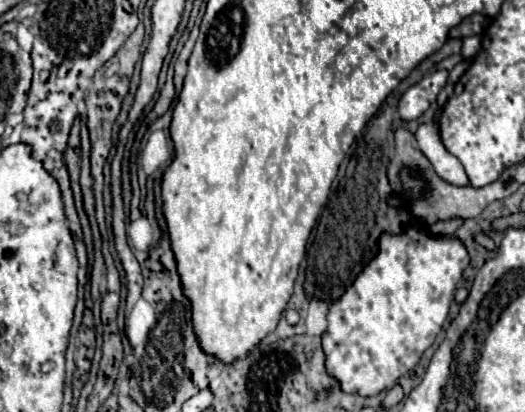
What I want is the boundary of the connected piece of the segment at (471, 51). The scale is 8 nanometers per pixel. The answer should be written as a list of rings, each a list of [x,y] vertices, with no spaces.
[[[472,35],[472,37],[462,39],[462,57],[464,59],[474,59],[478,49],[480,49],[480,35]]]

